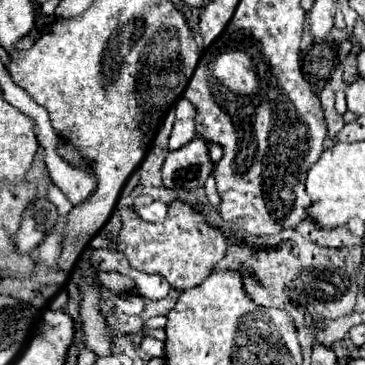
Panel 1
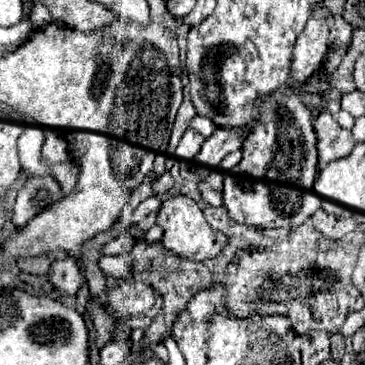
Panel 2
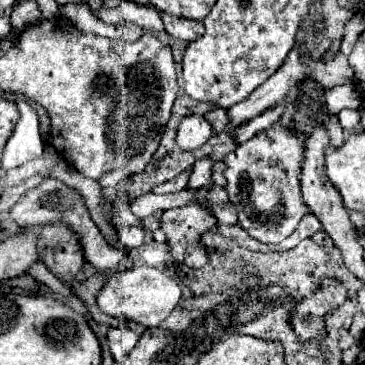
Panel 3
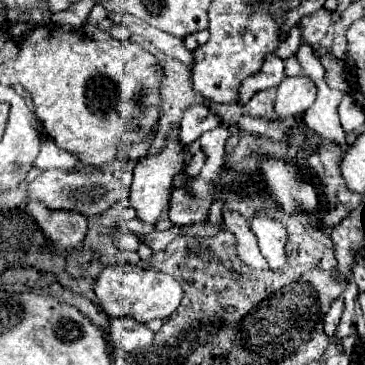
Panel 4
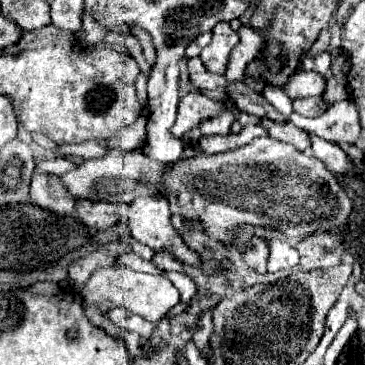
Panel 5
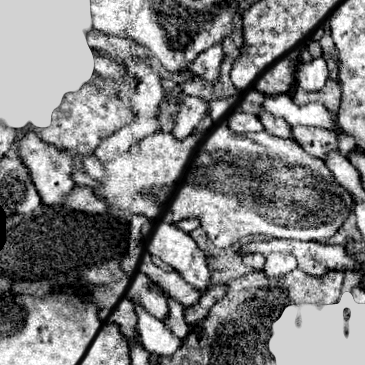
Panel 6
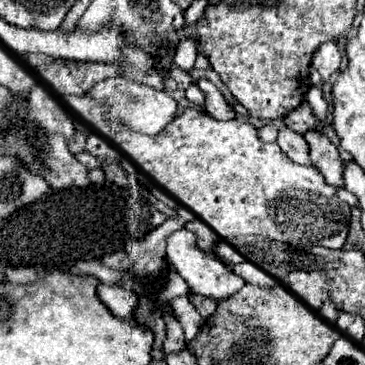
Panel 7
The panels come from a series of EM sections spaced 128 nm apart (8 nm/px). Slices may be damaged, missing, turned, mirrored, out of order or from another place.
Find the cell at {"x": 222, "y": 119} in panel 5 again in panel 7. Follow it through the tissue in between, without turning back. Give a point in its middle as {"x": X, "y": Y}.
{"x": 195, "y": 97}

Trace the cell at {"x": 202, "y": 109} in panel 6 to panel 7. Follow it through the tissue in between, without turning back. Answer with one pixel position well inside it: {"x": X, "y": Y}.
{"x": 149, "y": 111}

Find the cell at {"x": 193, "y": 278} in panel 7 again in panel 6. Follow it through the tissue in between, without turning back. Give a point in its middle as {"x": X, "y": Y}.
{"x": 177, "y": 249}

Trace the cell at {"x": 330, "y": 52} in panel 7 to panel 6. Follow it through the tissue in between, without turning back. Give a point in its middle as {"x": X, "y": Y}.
{"x": 311, "y": 77}

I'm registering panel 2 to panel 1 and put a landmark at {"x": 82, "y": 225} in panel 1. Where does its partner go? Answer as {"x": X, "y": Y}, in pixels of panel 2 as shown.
{"x": 76, "y": 212}

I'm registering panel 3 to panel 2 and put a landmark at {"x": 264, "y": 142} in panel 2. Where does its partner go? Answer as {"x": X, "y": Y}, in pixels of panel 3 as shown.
{"x": 266, "y": 132}

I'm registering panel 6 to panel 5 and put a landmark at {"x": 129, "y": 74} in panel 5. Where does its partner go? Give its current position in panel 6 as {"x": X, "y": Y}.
{"x": 137, "y": 81}

